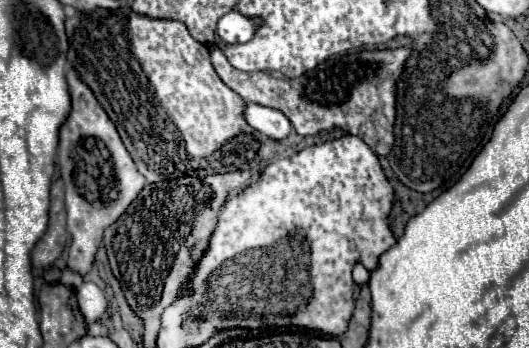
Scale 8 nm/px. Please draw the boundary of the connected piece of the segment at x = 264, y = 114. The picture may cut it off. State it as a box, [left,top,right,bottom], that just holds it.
[244,103,292,139]

